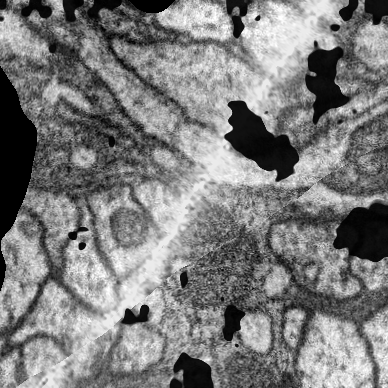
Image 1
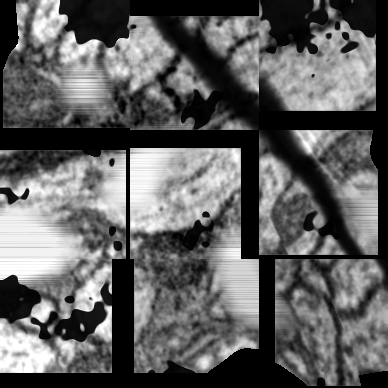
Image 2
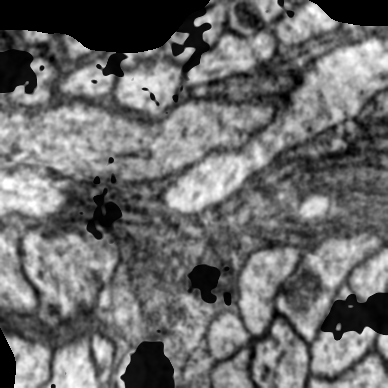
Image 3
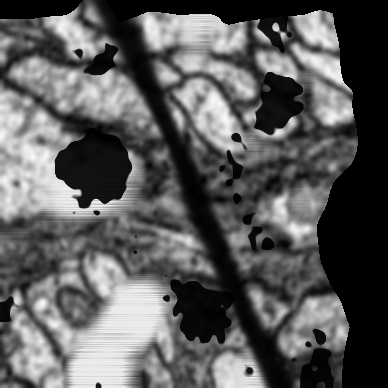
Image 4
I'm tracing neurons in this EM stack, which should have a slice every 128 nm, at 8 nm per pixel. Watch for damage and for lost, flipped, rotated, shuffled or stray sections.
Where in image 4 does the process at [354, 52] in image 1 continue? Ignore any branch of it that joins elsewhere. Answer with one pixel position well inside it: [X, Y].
[331, 106]

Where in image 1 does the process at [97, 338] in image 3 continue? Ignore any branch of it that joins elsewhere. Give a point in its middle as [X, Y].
[293, 321]

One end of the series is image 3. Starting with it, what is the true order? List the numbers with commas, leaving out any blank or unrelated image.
3, 1, 4, 2

